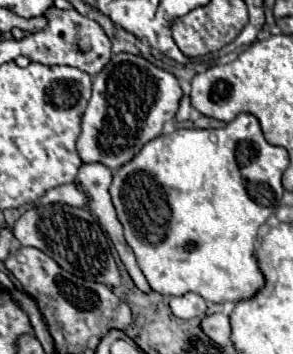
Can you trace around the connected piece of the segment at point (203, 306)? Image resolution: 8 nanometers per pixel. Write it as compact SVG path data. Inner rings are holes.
M187 293L181 297L171 297L169 299L171 311L179 317L179 319L193 319L193 317L203 317L207 311L207 303L201 295L195 293Z

